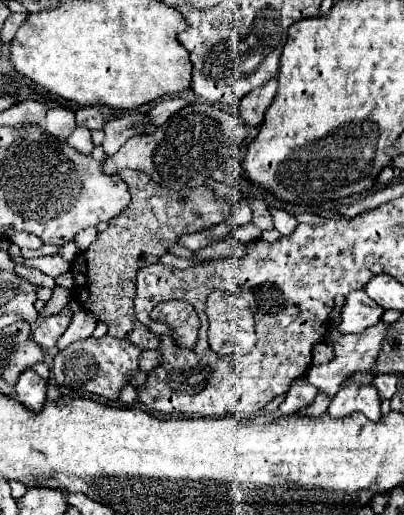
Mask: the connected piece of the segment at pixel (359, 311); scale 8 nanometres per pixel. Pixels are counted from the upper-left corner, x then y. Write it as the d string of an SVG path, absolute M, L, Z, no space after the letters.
M363 290L351 292L341 310L341 324L337 326L337 330L341 334L361 334L369 326L379 324L383 312L385 310L377 302L373 302Z

